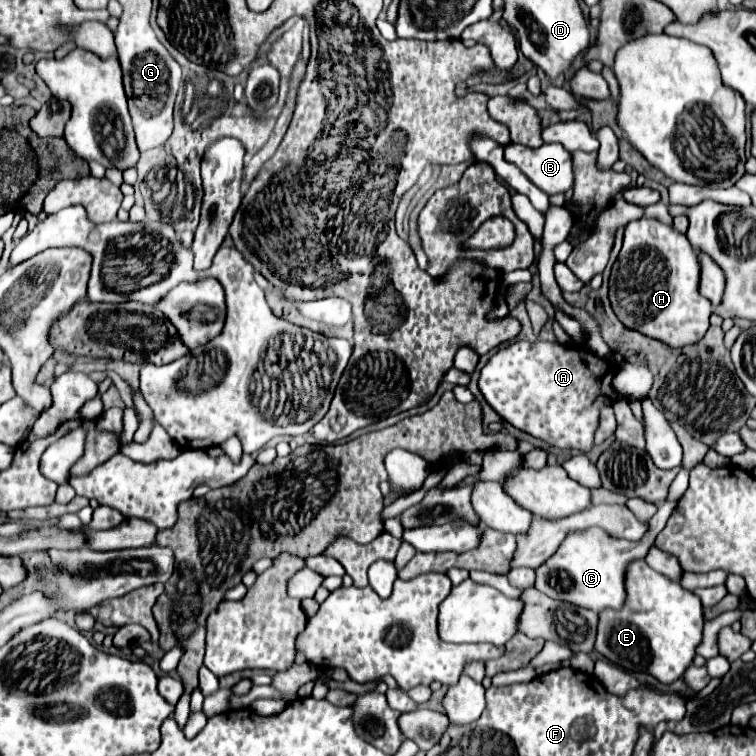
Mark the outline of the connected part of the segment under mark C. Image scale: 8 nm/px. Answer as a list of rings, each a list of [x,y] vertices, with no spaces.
[[[678,500],[662,502],[658,512],[652,516],[652,530],[640,542],[624,542],[616,538],[608,538],[604,530],[584,530],[580,534],[570,534],[556,554],[536,568],[536,588],[546,596],[562,602],[570,602],[580,608],[588,608],[594,612],[602,612],[606,608],[622,610],[626,604],[626,570],[634,560],[642,560],[648,554],[648,548],[654,544],[658,532],[666,526],[672,516]]]

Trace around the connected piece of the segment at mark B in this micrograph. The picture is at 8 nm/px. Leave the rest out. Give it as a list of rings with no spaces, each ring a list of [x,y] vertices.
[[[510,144],[504,158],[520,166],[520,170],[550,196],[568,192],[574,186],[572,156],[560,144],[544,144],[540,148]]]

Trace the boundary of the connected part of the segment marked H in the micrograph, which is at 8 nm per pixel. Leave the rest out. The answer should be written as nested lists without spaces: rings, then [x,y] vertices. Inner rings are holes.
[[[656,218],[632,220],[610,276],[610,302],[624,326],[660,338],[668,346],[686,346],[704,338],[712,304],[700,294],[700,260],[688,238]]]

